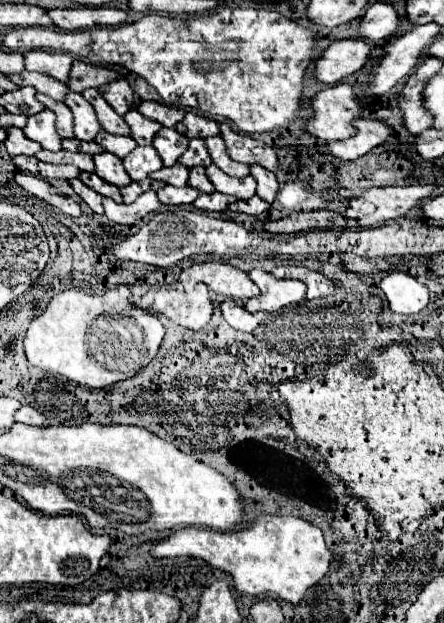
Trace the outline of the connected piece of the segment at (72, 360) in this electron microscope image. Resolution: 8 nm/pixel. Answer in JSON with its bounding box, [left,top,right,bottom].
[24,286,130,388]

